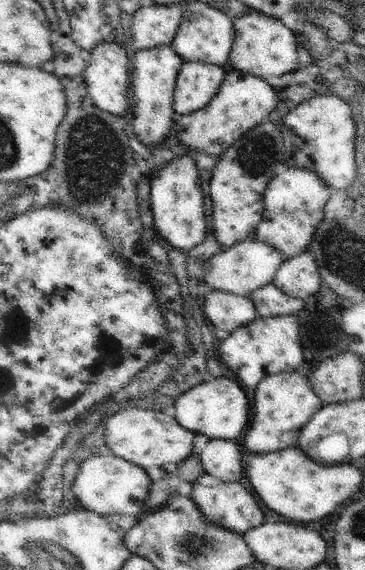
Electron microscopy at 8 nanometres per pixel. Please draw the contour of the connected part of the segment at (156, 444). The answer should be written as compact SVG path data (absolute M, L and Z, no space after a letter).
M136 407L116 410L110 418L106 420L104 438L106 445L114 456L125 458L132 464L137 464L143 469L150 466L166 466L168 462L178 464L192 454L194 448L194 438L196 433L192 432L163 411L152 409L140 409Z

